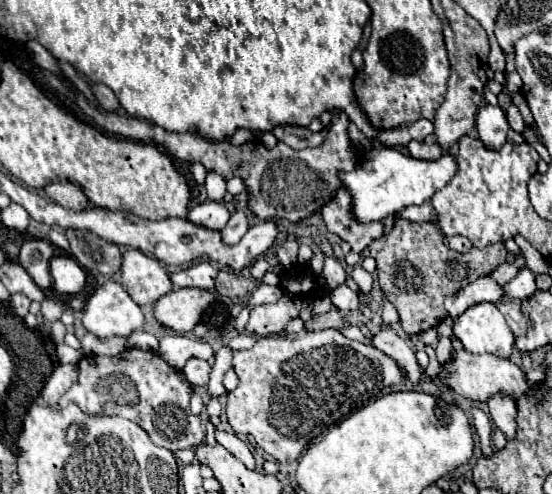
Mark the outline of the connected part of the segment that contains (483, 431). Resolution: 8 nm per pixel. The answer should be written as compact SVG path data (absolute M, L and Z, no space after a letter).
M472 407L472 419L474 419L474 429L480 437L482 443L482 455L492 457L492 449L490 449L490 433L492 433L492 423L488 419L488 415L484 411L480 411L478 407Z

